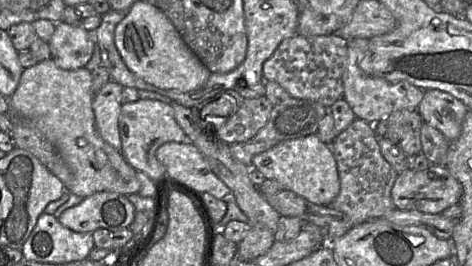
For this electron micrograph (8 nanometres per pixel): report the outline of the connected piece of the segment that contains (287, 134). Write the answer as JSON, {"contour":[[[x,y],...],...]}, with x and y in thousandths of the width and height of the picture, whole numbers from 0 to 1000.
{"contour":[[[612,365],[597,387],[578,398],[568,459],[536,519],[489,541],[487,568],[500,602],[528,628],[530,639],[538,586],[570,564],[593,534],[669,504],[680,451],[695,421],[697,406],[672,383]]]}

